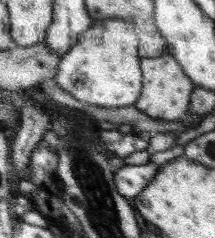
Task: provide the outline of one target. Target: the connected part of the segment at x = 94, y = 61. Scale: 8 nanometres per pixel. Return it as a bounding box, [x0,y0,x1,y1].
[54,19,141,109]

